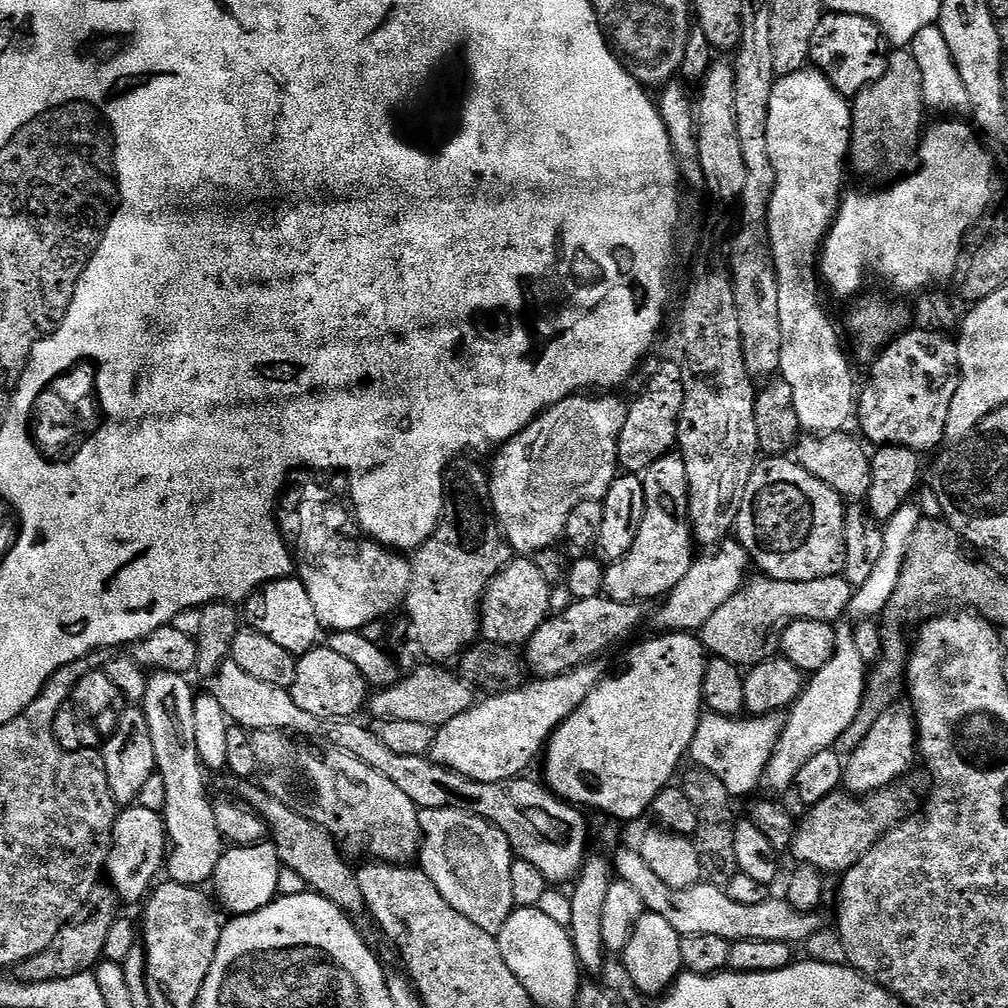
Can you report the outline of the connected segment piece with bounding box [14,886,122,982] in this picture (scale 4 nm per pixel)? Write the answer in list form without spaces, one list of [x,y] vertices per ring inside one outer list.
[[[97,886],[90,894],[90,898],[82,906],[78,914],[62,930],[58,930],[58,938],[50,942],[42,954],[34,954],[34,958],[26,958],[26,962],[15,965],[15,979],[22,982],[58,982],[58,978],[74,978],[74,974],[91,972],[104,959],[106,937],[110,934],[110,926],[118,918],[116,912],[122,907],[115,888],[111,886]]]

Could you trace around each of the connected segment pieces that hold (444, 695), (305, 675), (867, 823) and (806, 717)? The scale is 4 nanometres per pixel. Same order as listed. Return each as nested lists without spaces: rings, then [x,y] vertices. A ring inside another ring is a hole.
[[[424,662],[421,668],[414,669],[409,676],[401,675],[395,684],[373,691],[366,704],[367,711],[372,711],[371,719],[422,722],[439,730],[443,724],[450,722],[450,718],[458,718],[458,714],[472,707],[474,692],[455,671],[447,672],[444,668],[447,667]]]
[[[317,646],[296,662],[296,673],[291,686],[294,706],[314,714],[319,720],[347,720],[355,717],[359,708],[365,707],[370,696],[370,684],[364,681],[360,668],[336,648]]]
[[[895,787],[884,788],[881,792],[873,792],[870,796],[849,796],[843,791],[832,793],[822,802],[811,805],[804,817],[799,817],[796,833],[792,835],[791,855],[796,855],[801,865],[814,867],[821,874],[837,872],[843,874],[856,865],[890,829],[895,828],[905,819],[909,811],[908,800]]]
[[[851,627],[836,628],[836,649],[830,662],[826,662],[826,666],[822,666],[822,670],[815,672],[805,683],[803,692],[787,713],[788,720],[786,716],[783,721],[780,740],[764,772],[766,784],[776,792],[784,792],[787,788],[789,791],[796,783],[798,770],[802,770],[802,766],[806,766],[814,754],[832,748],[852,725],[860,709],[866,687],[866,665],[862,654],[858,654],[852,633]]]

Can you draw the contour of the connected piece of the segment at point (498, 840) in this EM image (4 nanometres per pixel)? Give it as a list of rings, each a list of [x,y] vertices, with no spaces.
[[[430,808],[422,824],[422,870],[438,886],[438,894],[458,910],[474,926],[493,934],[499,933],[506,918],[514,911],[514,885],[510,883],[510,866],[514,859],[512,847],[500,832],[493,830],[480,816],[453,808]]]

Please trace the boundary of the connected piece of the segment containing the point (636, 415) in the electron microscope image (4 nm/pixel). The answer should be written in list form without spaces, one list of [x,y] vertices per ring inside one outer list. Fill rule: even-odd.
[[[679,363],[664,364],[648,380],[644,393],[628,404],[626,422],[618,438],[617,465],[625,473],[643,474],[658,458],[669,455],[677,447],[678,426],[684,405],[684,383]]]

